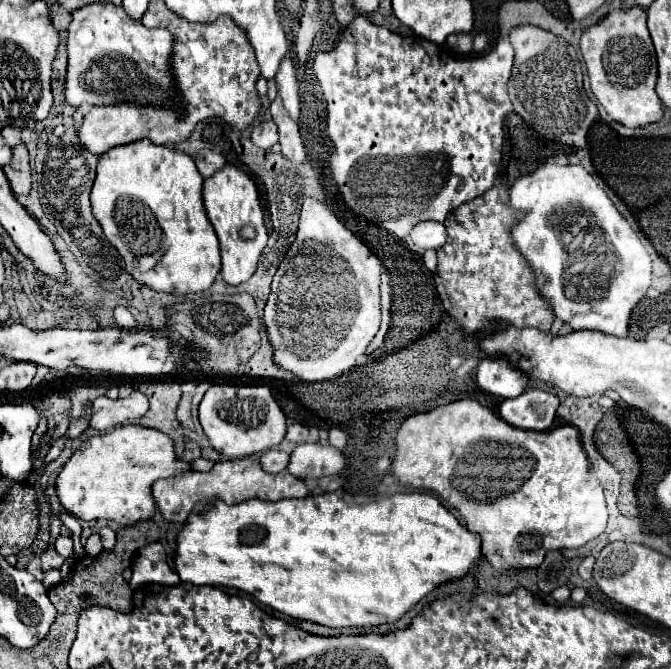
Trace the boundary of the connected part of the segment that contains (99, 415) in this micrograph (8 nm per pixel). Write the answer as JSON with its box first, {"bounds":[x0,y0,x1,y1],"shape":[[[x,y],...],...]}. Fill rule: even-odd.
{"bounds":[89,390,149,432],"shape":[[[133,390],[127,398],[119,398],[119,400],[99,396],[91,404],[91,422],[89,422],[89,426],[93,430],[99,430],[99,432],[111,430],[117,424],[123,424],[127,420],[145,416],[147,410],[149,410],[149,400],[139,390]]]}

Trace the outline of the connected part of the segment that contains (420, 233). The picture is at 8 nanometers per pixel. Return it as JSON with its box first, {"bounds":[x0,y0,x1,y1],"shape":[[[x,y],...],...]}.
{"bounds":[411,220,447,248],"shape":[[[425,220],[425,222],[419,222],[413,226],[411,230],[411,238],[417,246],[421,248],[441,248],[445,244],[445,238],[447,238],[447,230],[441,222],[433,222],[433,220]]]}

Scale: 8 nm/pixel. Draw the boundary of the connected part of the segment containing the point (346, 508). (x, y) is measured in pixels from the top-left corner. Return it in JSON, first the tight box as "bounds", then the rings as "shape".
{"bounds":[175,490,479,628],"shape":[[[337,490],[277,502],[249,498],[231,506],[215,498],[205,510],[191,512],[179,530],[175,570],[183,582],[239,588],[297,620],[331,628],[351,628],[397,622],[435,586],[445,580],[463,578],[479,558],[479,538],[461,526],[431,494],[367,496]]]}

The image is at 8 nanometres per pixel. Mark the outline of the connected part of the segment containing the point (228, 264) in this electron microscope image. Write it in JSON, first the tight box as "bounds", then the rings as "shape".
{"bounds":[203,164,269,286],"shape":[[[227,164],[225,168],[221,168],[217,174],[213,174],[203,182],[203,204],[221,244],[221,258],[223,258],[221,278],[229,286],[247,282],[253,276],[257,260],[263,248],[267,246],[269,238],[263,220],[263,208],[253,180],[249,178],[247,172]]]}

